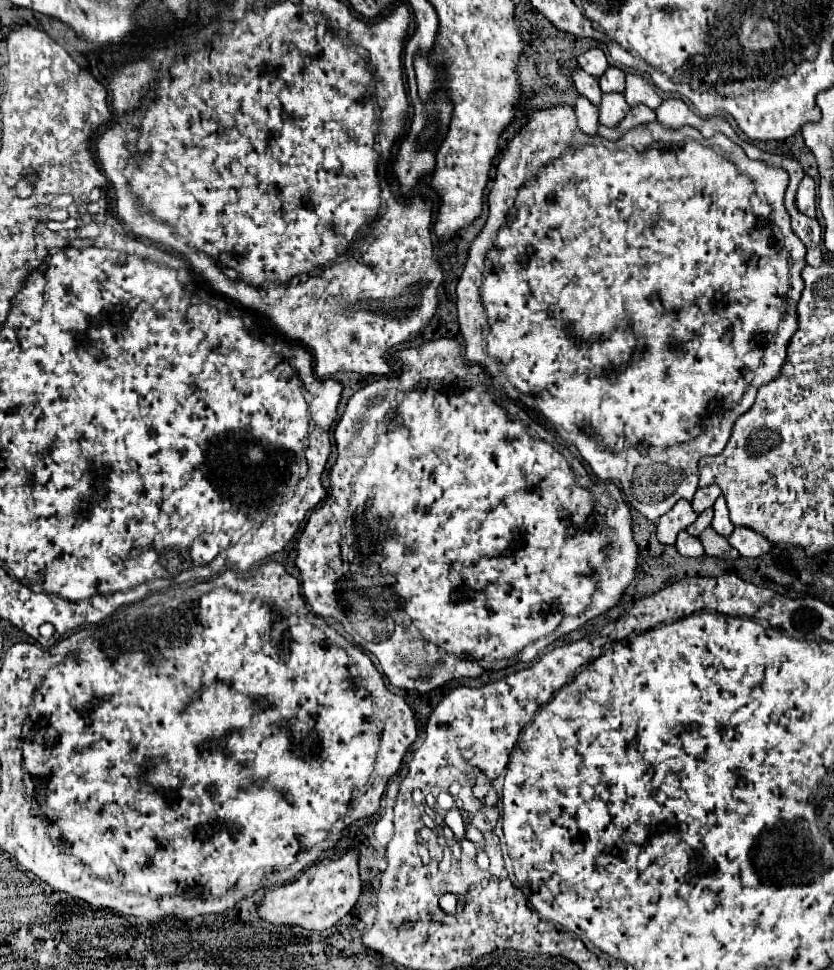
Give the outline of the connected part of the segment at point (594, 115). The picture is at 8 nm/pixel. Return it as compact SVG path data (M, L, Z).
M583 95L577 97L577 103L575 103L575 113L577 113L577 121L579 121L579 127L585 131L585 133L597 133L597 123L599 123L599 113L597 113L597 107L591 105L589 101L585 101Z

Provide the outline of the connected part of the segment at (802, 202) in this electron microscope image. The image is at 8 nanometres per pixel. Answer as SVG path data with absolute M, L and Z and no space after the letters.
M805 175L797 189L797 207L801 213L815 217L815 181Z

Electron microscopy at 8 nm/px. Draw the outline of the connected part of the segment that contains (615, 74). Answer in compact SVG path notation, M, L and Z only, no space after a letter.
M609 67L603 77L599 77L599 85L603 93L611 91L623 91L625 89L625 73L619 67Z

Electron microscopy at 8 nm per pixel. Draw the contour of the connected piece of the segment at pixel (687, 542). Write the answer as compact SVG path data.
M687 531L679 533L675 547L685 557L701 557L703 555L703 545L701 545L699 537L691 537Z

